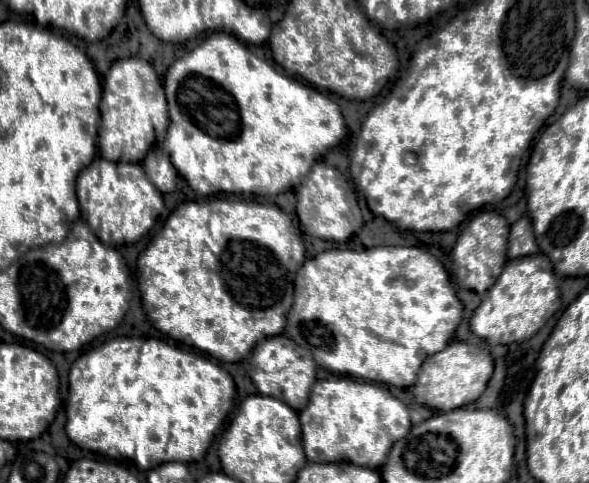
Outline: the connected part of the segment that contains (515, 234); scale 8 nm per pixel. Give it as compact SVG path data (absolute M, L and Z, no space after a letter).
M523 215L519 221L511 225L511 235L509 235L509 251L507 257L525 257L537 253L537 243L533 235L533 225L529 223L529 217Z

